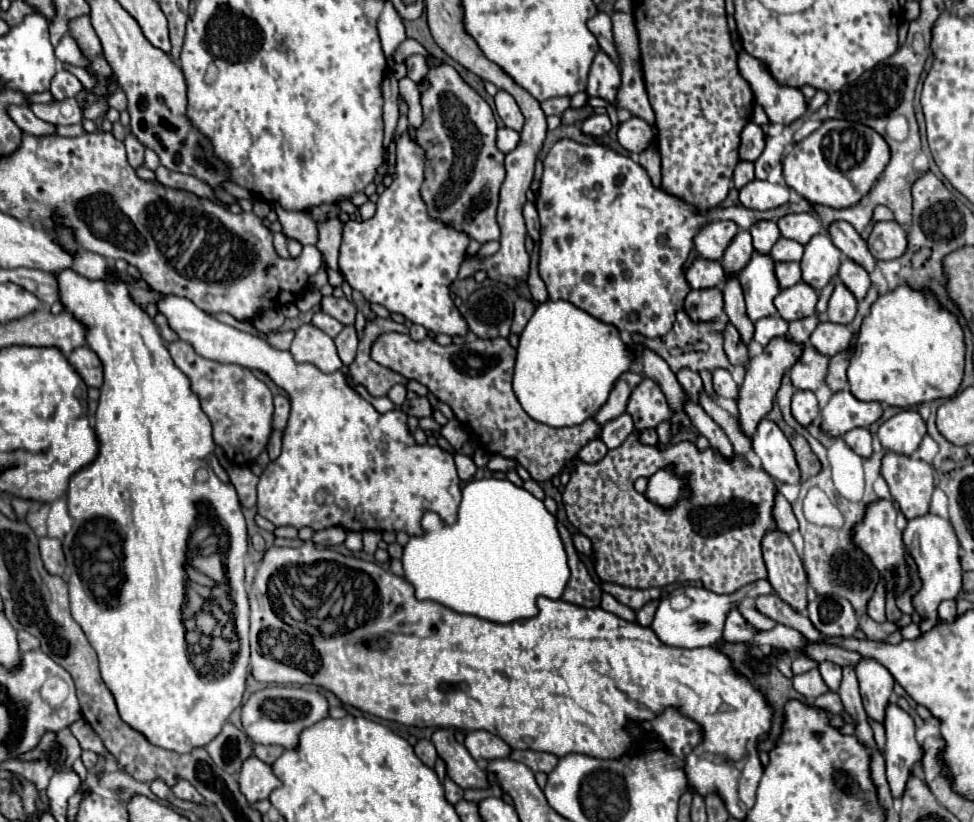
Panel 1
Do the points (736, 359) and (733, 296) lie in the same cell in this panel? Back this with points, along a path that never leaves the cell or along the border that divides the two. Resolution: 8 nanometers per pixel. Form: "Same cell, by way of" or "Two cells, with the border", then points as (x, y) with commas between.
Two cells, with the border (726, 321), (731, 322), (733, 323), (733, 325), (735, 325), (737, 331), (739, 332), (741, 341), (748, 348)

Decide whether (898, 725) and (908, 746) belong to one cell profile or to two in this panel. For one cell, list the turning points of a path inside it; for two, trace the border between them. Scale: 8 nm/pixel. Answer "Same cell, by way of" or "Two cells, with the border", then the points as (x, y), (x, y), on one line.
Same cell, by way of (901, 736)

